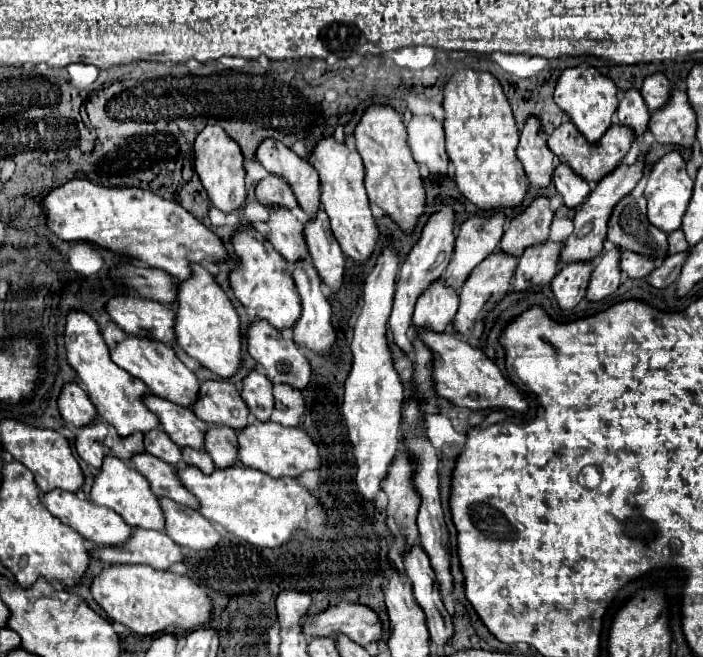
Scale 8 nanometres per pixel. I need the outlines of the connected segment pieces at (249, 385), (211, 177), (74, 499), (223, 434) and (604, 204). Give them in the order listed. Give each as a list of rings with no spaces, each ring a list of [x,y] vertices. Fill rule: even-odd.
[[[249,370],[249,374],[243,378],[241,386],[241,398],[247,404],[249,412],[261,420],[267,422],[271,416],[271,410],[275,406],[273,394],[271,394],[271,382],[267,376],[259,374],[257,370]]]
[[[205,126],[205,130],[195,138],[193,150],[195,150],[195,172],[199,174],[201,184],[207,190],[213,206],[217,206],[223,212],[237,210],[247,198],[245,168],[243,168],[243,156],[239,146],[235,146],[235,142],[227,138],[221,126]]]
[[[51,490],[47,494],[41,492],[41,502],[45,504],[45,508],[53,516],[57,516],[61,522],[65,522],[67,526],[71,526],[83,538],[95,542],[97,546],[119,546],[131,534],[131,526],[127,526],[123,522],[123,518],[119,518],[119,514],[115,514],[113,510],[101,508],[101,506],[95,506],[93,502],[89,502],[85,498],[79,498],[77,494],[71,494],[71,492],[65,492],[65,490]]]
[[[209,426],[205,434],[205,450],[217,468],[239,464],[237,460],[237,432],[227,426]]]
[[[637,160],[635,164],[627,166],[627,164],[619,164],[611,174],[607,174],[607,178],[601,178],[595,186],[595,190],[589,194],[587,202],[575,212],[575,218],[573,218],[573,224],[575,224],[575,230],[573,234],[565,240],[565,248],[563,248],[563,256],[561,256],[561,264],[565,262],[585,262],[585,260],[591,260],[595,258],[601,248],[603,248],[603,242],[605,242],[605,234],[607,234],[607,218],[611,216],[611,210],[615,206],[615,202],[619,202],[623,196],[627,196],[635,186],[637,182],[645,176],[645,160]]]

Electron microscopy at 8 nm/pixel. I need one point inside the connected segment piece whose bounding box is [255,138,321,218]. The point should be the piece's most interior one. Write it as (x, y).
(278, 159)

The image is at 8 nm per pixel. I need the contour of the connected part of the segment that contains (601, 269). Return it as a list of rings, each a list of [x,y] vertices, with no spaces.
[[[613,248],[605,252],[603,260],[593,268],[591,282],[587,288],[589,300],[601,300],[609,294],[613,294],[621,282],[621,270],[619,270],[619,248]]]

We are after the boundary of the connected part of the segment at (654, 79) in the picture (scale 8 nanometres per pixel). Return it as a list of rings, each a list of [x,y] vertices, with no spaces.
[[[657,72],[657,74],[651,74],[643,80],[641,96],[651,112],[661,108],[669,100],[669,94],[671,94],[671,82],[667,80],[665,74]]]

